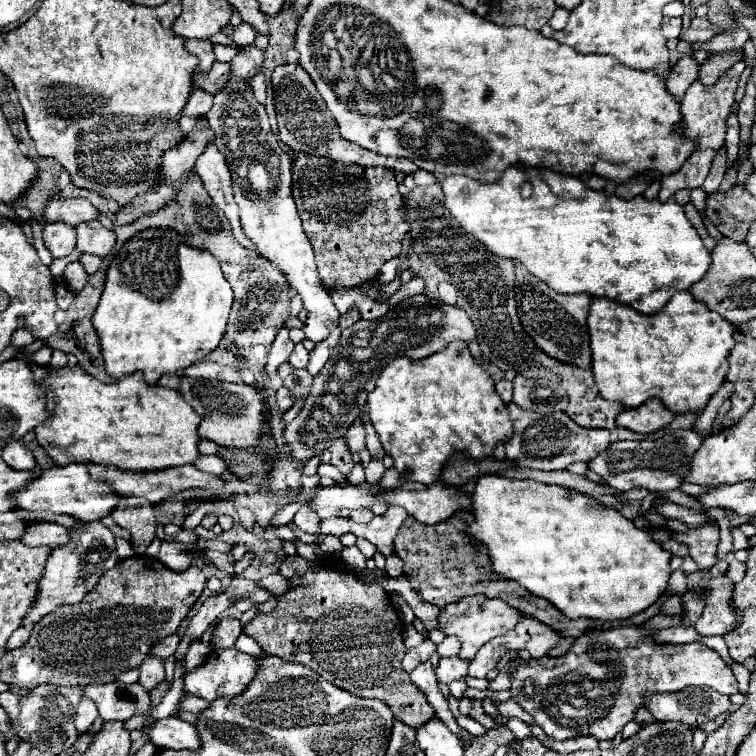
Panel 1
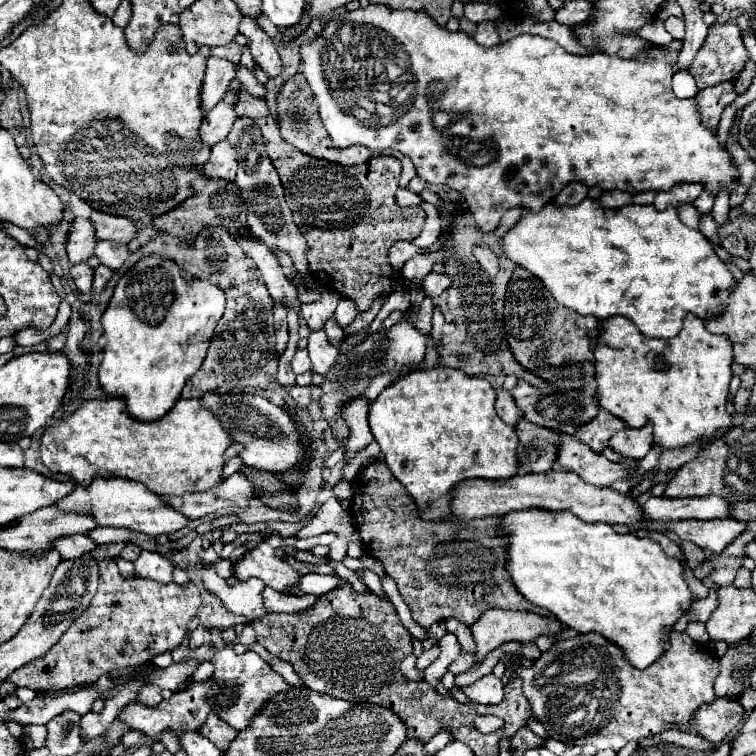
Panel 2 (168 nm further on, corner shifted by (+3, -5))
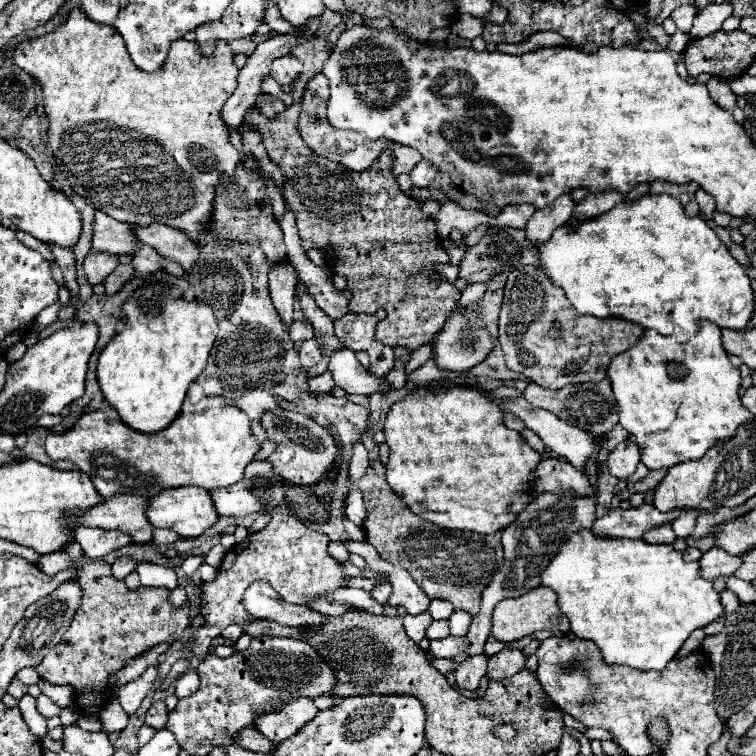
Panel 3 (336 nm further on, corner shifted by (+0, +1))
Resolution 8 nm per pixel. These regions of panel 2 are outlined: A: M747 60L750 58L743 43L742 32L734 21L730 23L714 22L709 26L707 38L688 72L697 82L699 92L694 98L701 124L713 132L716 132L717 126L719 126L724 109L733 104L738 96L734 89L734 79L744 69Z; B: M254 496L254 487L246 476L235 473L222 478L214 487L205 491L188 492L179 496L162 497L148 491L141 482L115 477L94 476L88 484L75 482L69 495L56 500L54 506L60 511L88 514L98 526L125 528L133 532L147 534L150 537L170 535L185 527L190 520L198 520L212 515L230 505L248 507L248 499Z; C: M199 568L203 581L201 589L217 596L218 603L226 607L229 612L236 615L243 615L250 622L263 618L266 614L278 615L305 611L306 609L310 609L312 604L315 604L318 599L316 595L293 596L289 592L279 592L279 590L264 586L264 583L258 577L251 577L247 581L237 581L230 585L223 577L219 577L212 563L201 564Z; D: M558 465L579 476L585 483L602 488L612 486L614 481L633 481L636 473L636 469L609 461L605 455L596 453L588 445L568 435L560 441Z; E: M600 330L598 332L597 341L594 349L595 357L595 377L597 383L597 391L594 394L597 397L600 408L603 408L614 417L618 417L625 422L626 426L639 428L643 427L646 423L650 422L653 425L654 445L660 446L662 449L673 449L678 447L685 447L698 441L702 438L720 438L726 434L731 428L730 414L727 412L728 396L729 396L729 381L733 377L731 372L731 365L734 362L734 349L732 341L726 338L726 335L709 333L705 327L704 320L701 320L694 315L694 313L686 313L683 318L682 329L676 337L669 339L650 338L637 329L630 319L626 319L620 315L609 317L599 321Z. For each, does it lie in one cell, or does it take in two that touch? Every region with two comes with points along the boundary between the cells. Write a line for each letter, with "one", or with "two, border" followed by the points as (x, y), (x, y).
A: two, border (733, 82), (728, 81), (714, 84), (699, 90)
B: two, border (165, 497), (165, 501), (170, 506), (184, 514), (189, 520)
C: two, border (264, 586), (261, 594), (262, 603), (268, 613)
D: one
E: one

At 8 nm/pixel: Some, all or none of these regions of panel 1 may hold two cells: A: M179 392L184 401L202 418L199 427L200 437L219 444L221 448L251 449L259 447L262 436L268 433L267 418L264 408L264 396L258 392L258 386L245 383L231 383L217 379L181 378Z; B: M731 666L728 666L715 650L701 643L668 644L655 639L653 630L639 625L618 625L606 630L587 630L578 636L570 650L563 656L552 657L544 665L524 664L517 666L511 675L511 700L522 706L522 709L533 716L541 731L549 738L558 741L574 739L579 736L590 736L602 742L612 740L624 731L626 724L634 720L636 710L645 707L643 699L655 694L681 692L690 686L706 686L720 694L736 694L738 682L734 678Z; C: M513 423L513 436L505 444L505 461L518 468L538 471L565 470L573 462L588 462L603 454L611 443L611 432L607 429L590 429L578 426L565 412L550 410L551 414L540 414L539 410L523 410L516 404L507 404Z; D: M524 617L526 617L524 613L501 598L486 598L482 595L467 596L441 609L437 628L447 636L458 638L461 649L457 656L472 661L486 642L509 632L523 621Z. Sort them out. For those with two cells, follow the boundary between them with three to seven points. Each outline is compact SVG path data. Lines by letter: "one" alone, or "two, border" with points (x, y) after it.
A: one
B: one
C: one
D: one

